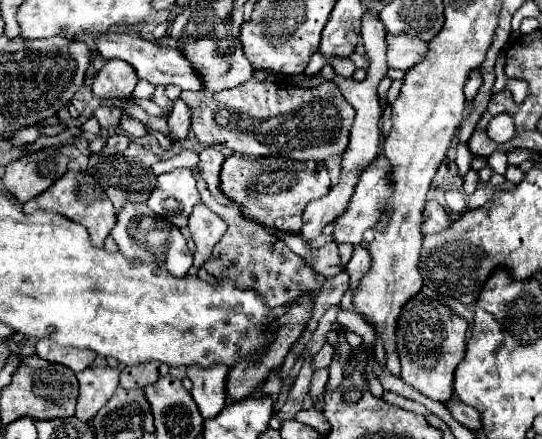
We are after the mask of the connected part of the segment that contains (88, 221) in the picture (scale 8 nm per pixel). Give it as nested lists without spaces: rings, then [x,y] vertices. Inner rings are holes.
[[[82,171],[64,173],[64,179],[58,179],[48,191],[44,191],[44,195],[38,195],[36,199],[30,199],[28,203],[24,203],[24,213],[34,213],[36,209],[60,213],[82,223],[88,229],[90,239],[96,247],[104,245],[104,239],[110,235],[112,227],[116,225],[116,209],[112,207],[112,201],[108,199],[108,195],[104,195],[104,189],[100,187],[100,183],[96,183],[94,177]]]

